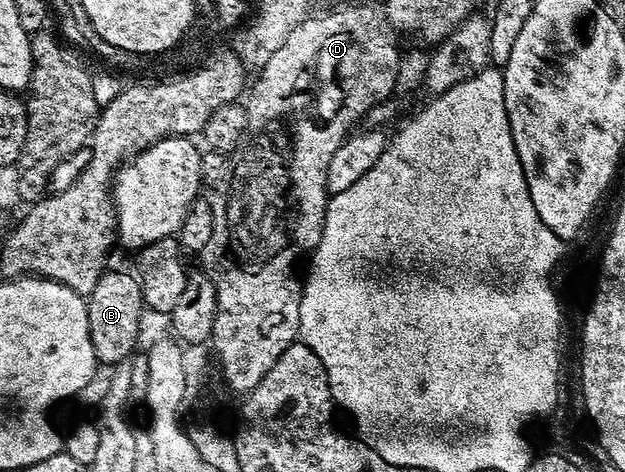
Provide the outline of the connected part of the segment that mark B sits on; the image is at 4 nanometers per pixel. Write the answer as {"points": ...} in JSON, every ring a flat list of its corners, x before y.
{"points":[[107,270,102,277,92,286,90,295,85,297,88,310,88,334,92,338,92,350,96,354,99,365,111,366,127,359,135,351,134,343,138,340,138,323,142,320,144,305,142,303,142,291,138,285,137,275,126,272,113,272]]}

